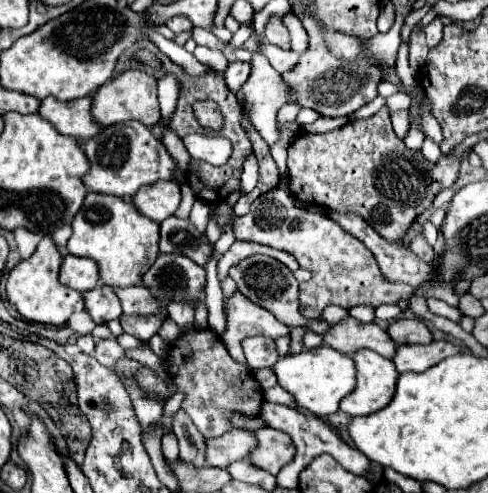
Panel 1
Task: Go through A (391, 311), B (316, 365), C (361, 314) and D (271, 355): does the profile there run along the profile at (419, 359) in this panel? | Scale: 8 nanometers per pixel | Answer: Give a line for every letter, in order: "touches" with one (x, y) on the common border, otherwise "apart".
A: apart
B: apart
C: apart
D: apart

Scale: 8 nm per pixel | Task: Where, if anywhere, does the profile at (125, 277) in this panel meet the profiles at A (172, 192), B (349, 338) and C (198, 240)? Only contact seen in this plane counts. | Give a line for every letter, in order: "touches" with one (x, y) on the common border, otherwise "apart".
A: touches (144, 214)
B: apart
C: touches (159, 239)

